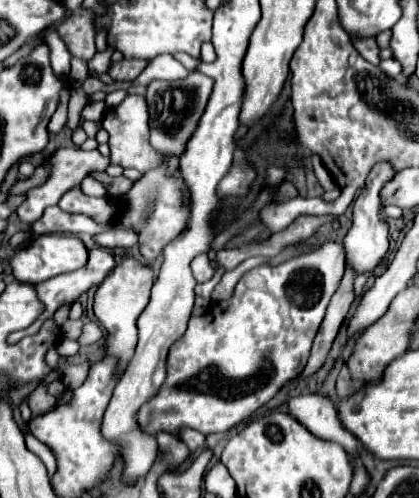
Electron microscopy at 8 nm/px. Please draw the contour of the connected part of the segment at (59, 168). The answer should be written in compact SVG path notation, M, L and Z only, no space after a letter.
M63 147L63 149L57 149L57 151L55 151L55 155L49 159L49 163L53 165L51 177L49 177L43 185L29 189L25 203L17 209L19 219L21 219L23 223L27 223L27 225L35 223L35 221L43 215L43 211L45 211L47 207L57 205L59 199L61 199L69 189L79 187L85 177L89 177L89 175L93 175L93 173L99 173L99 171L105 171L105 169L109 167L109 157L103 157L97 149L95 149L95 151L83 151L83 149L79 149L79 147L69 147L69 149Z

